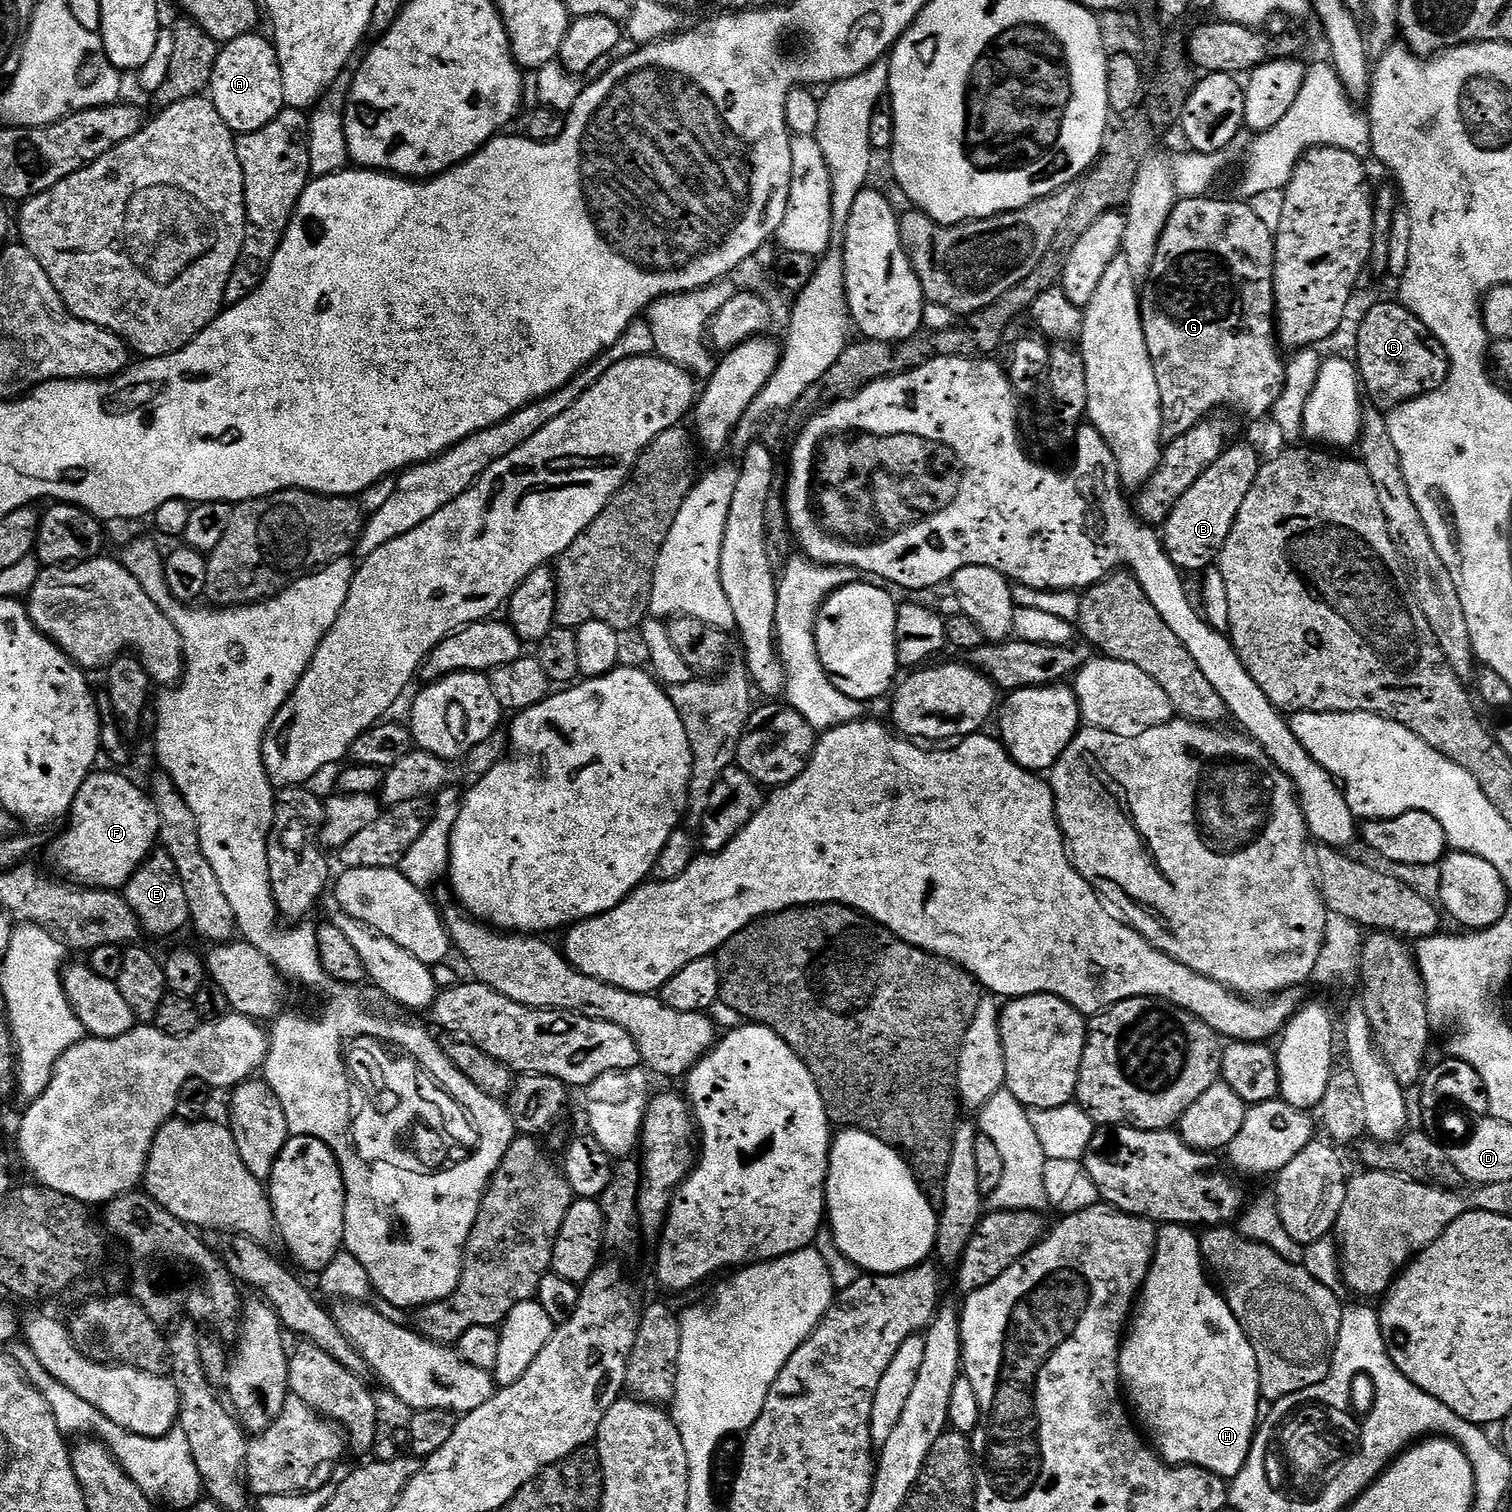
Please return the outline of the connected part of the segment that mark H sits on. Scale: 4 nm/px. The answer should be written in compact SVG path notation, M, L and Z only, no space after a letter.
M1166 1224L1156 1233L1152 1267L1122 1340L1120 1382L1135 1423L1146 1436L1148 1431L1151 1447L1165 1464L1205 1468L1215 1476L1231 1478L1242 1470L1262 1416L1258 1358L1228 1301L1212 1289L1200 1254L1200 1236L1192 1232L1191 1227L1182 1224Z

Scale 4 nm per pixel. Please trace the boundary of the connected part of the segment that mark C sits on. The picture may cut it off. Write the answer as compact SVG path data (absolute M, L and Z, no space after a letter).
M1376 304L1356 332L1354 363L1371 407L1391 410L1438 390L1448 377L1448 354L1403 304Z

